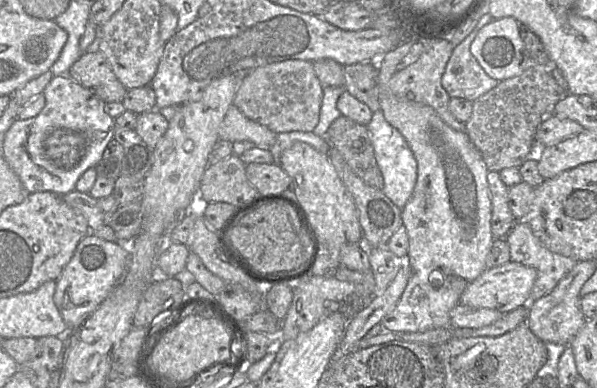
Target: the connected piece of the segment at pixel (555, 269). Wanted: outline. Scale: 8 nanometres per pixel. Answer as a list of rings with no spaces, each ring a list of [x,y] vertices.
[[[525,220],[516,221],[505,239],[510,248],[510,261],[537,271],[529,302],[535,302],[549,294],[578,262],[548,250]]]

